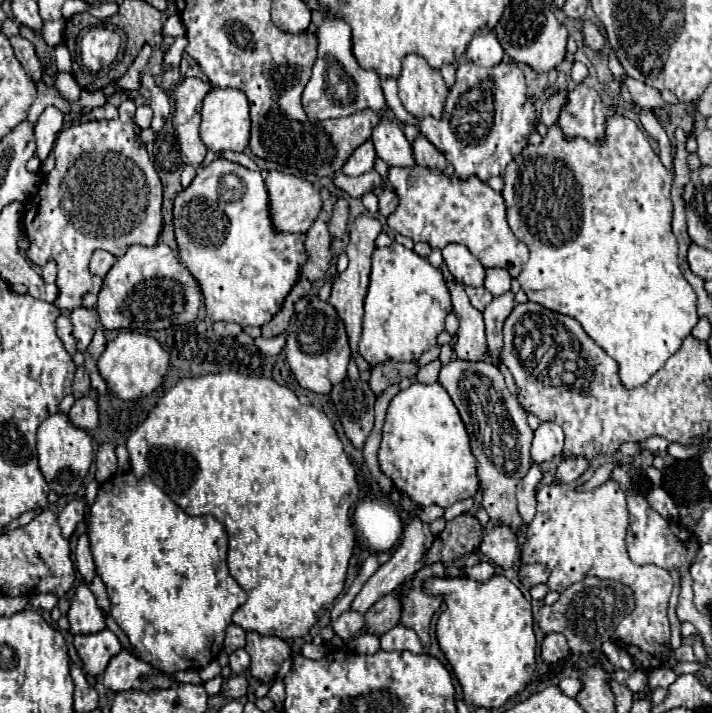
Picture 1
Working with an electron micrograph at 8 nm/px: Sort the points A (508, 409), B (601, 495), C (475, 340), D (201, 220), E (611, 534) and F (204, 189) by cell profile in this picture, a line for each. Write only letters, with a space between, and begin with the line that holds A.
A
B E
C
D F

